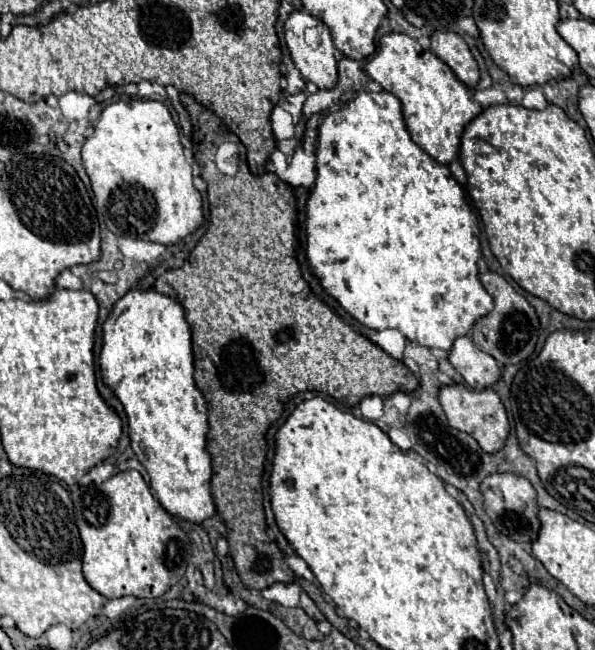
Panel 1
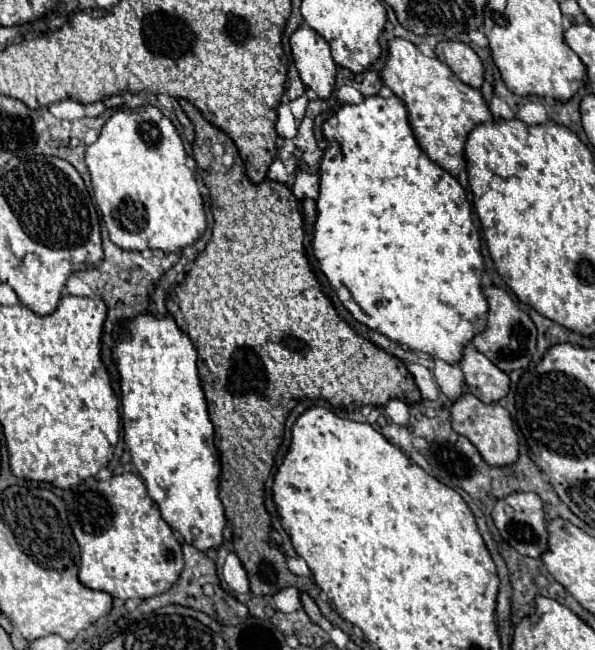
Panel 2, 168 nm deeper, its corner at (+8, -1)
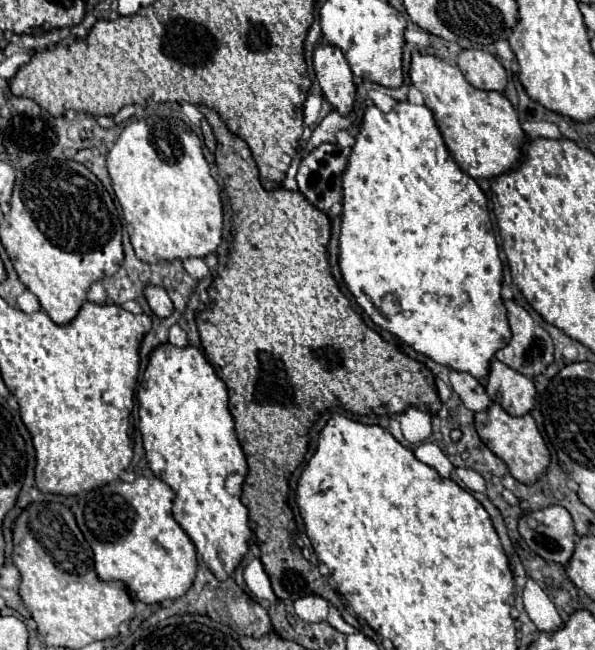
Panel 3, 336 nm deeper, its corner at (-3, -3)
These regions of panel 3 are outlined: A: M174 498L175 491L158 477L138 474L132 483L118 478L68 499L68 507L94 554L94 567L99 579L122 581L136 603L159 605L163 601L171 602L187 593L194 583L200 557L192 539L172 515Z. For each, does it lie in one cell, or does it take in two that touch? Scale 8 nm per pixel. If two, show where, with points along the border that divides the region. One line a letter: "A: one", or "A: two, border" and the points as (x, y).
A: one

